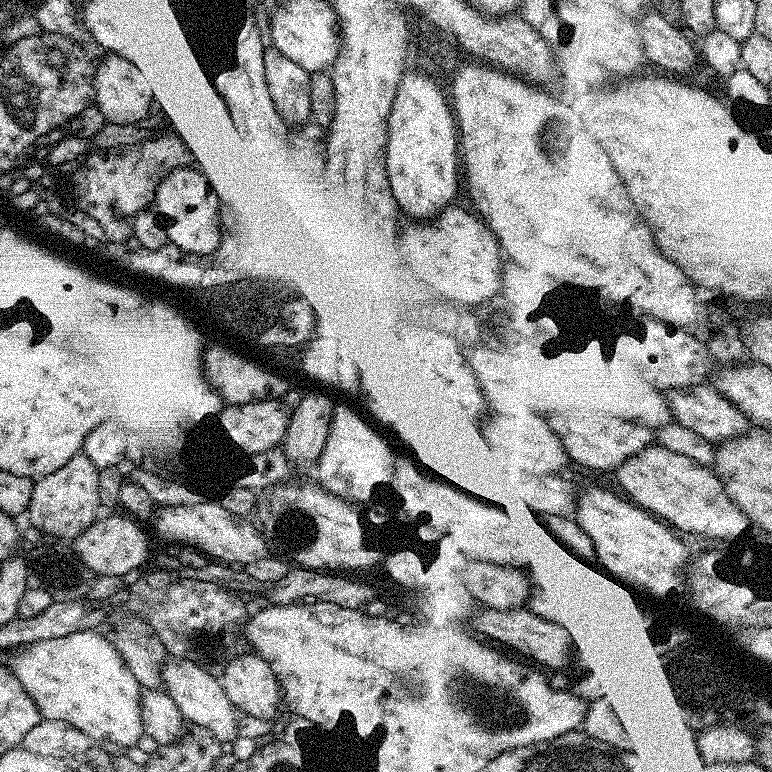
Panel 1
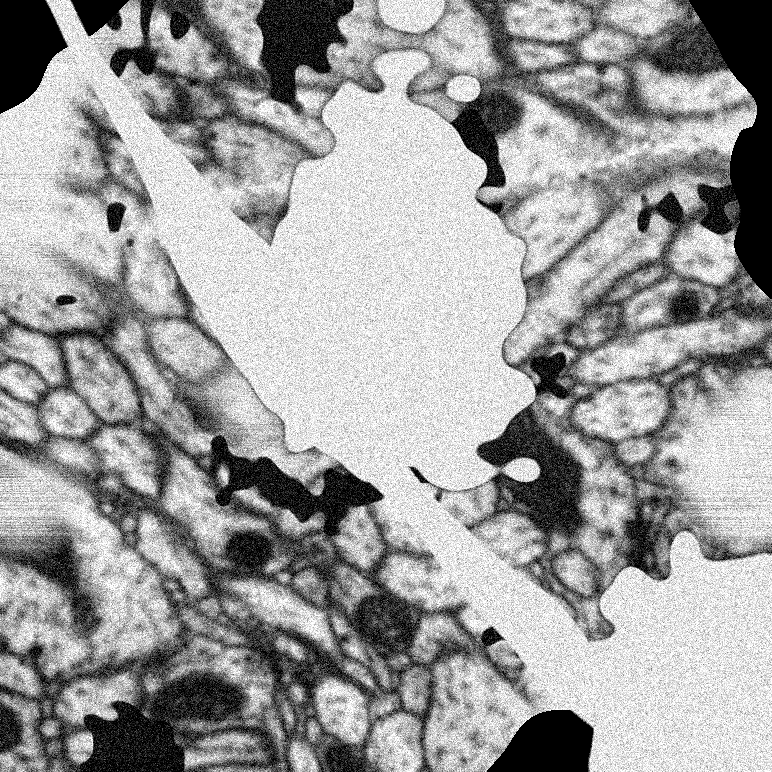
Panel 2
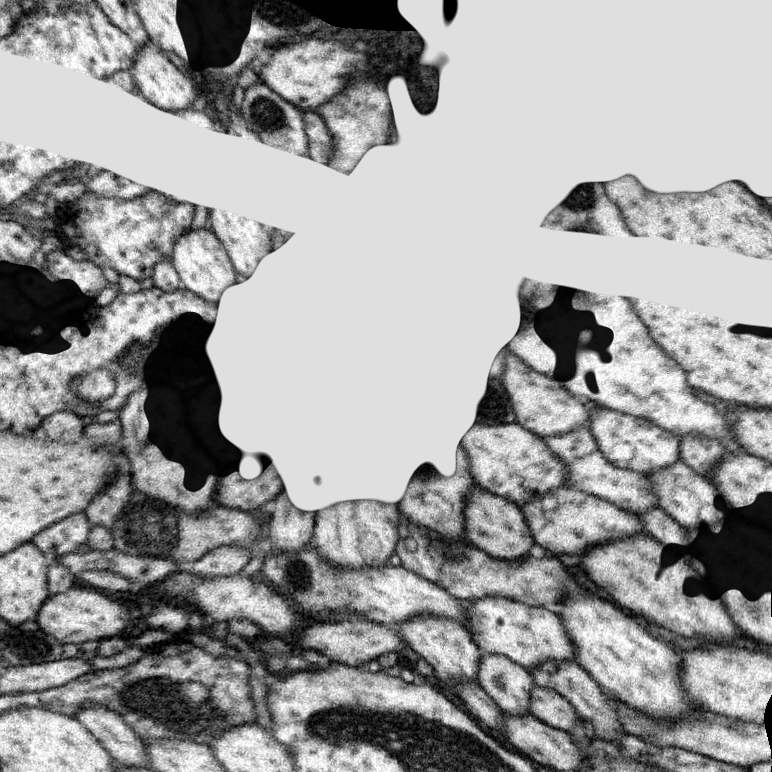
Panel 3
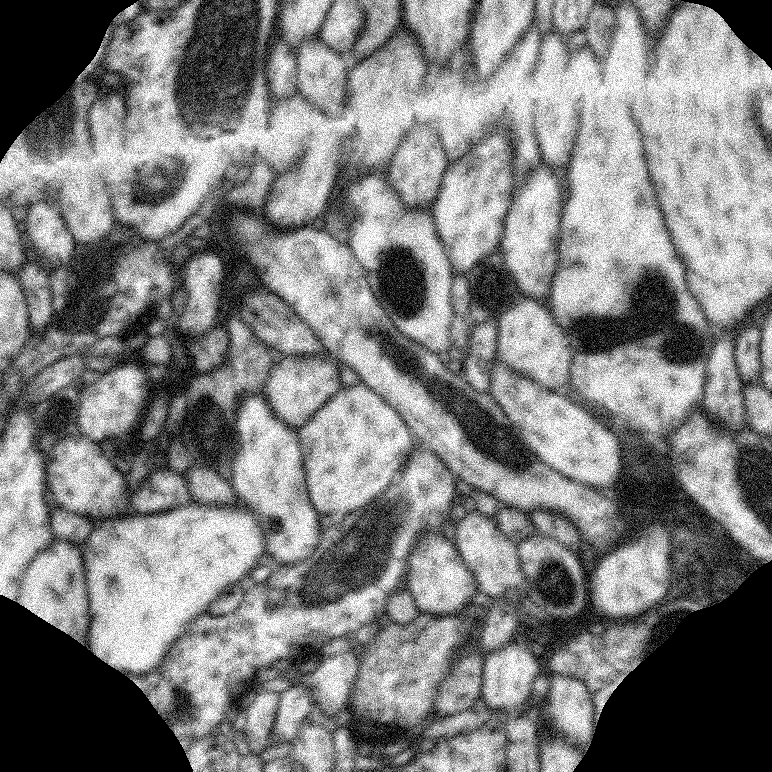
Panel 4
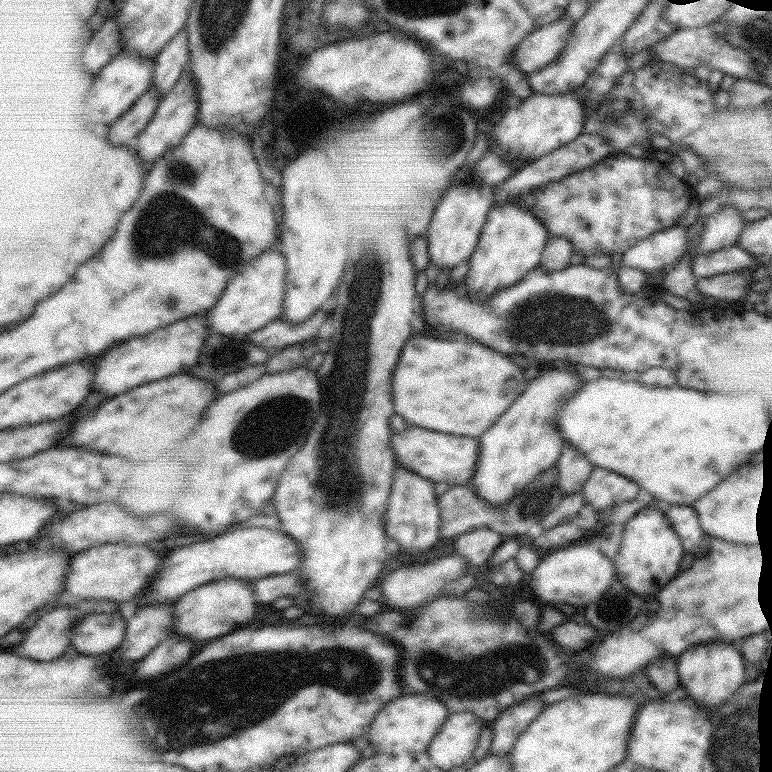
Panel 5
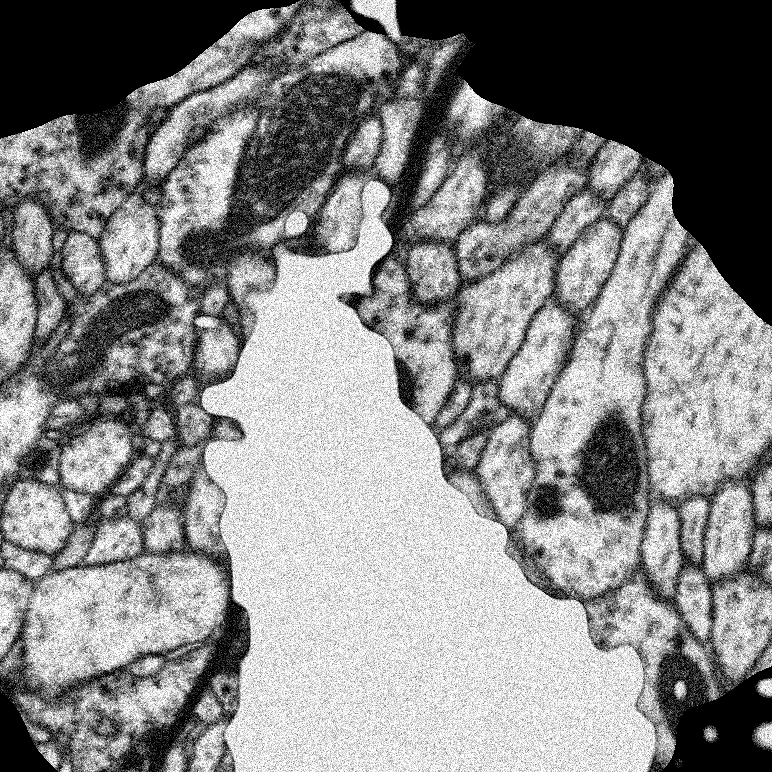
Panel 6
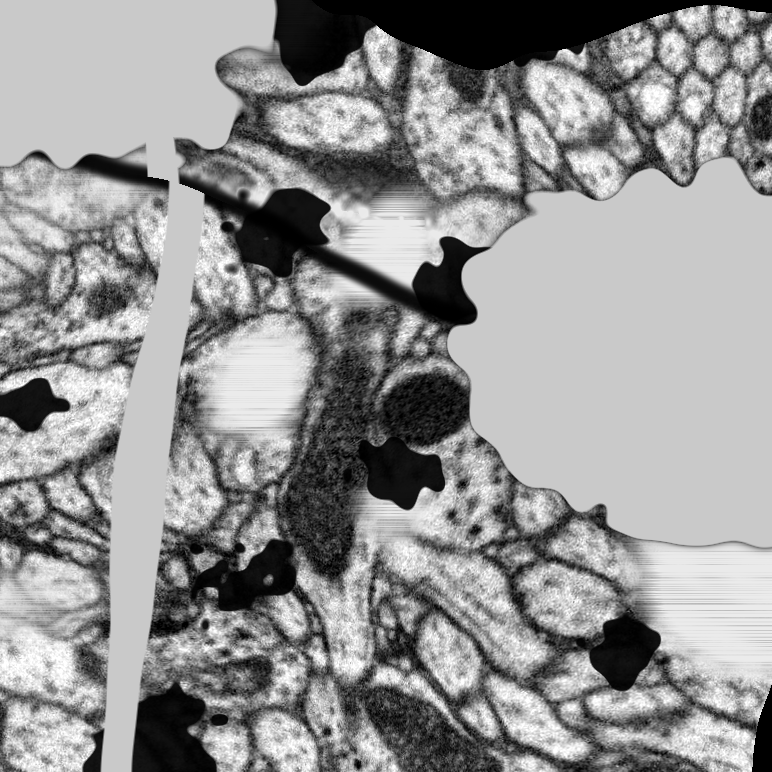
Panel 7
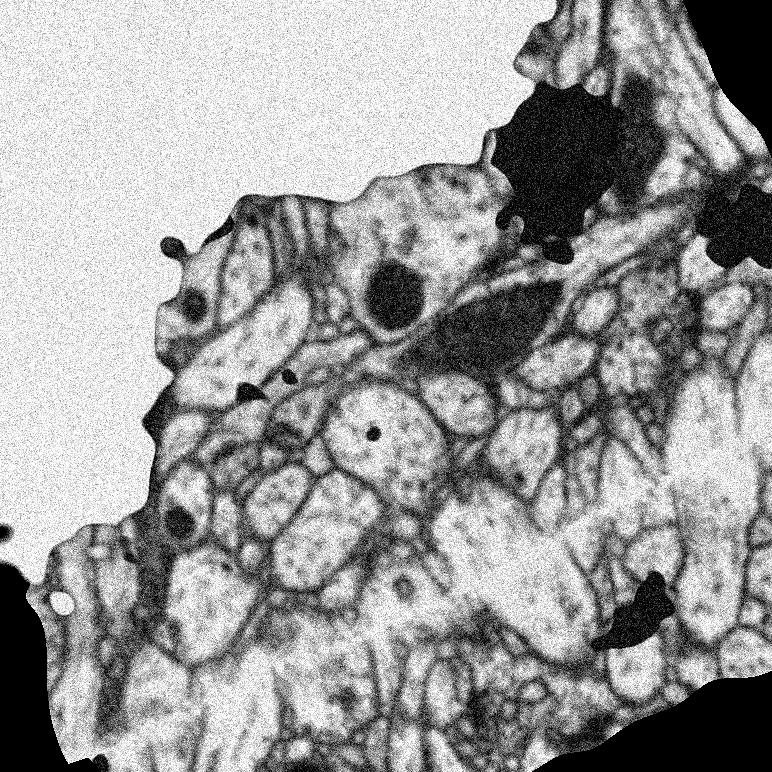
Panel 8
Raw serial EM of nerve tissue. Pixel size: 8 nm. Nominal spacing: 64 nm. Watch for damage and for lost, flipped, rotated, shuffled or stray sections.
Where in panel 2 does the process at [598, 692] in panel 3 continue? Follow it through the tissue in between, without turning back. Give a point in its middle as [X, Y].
[43, 354]

